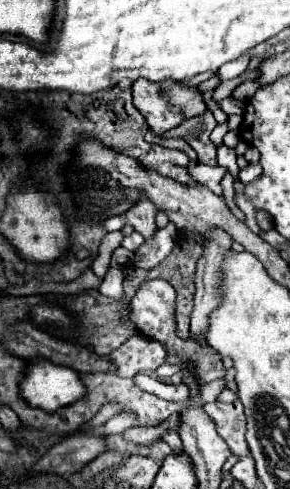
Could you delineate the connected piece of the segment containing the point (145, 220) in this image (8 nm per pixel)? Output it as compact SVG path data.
M139 198L139 202L135 202L135 206L131 206L131 210L127 210L125 218L141 236L151 238L157 230L155 214L157 214L155 204L149 198Z

